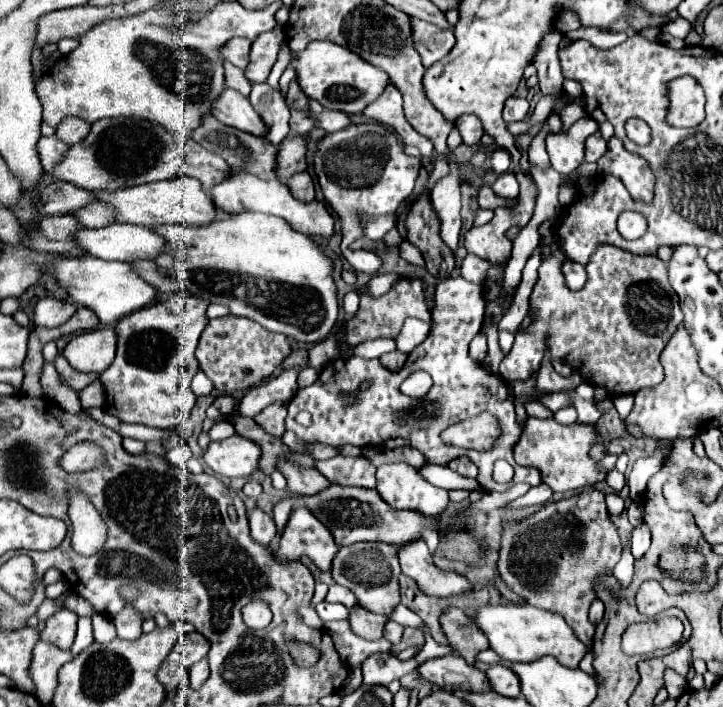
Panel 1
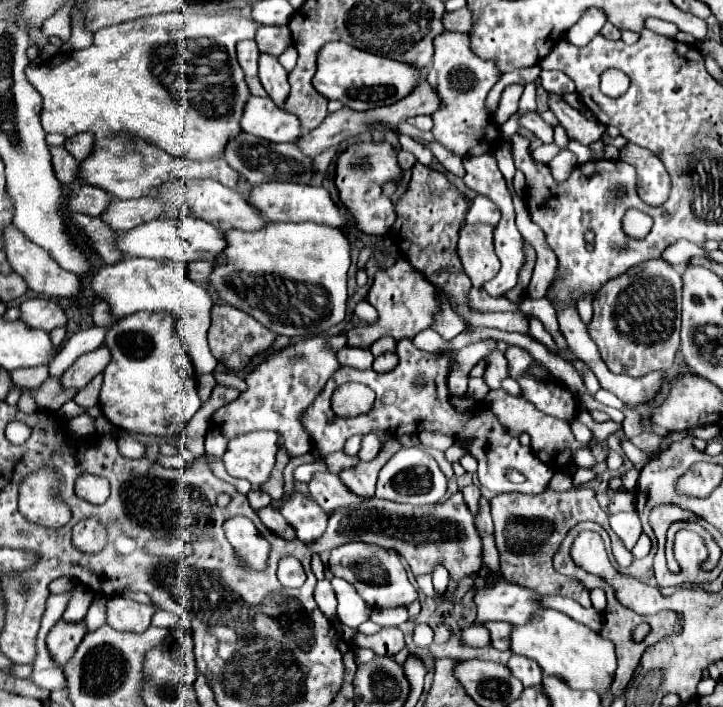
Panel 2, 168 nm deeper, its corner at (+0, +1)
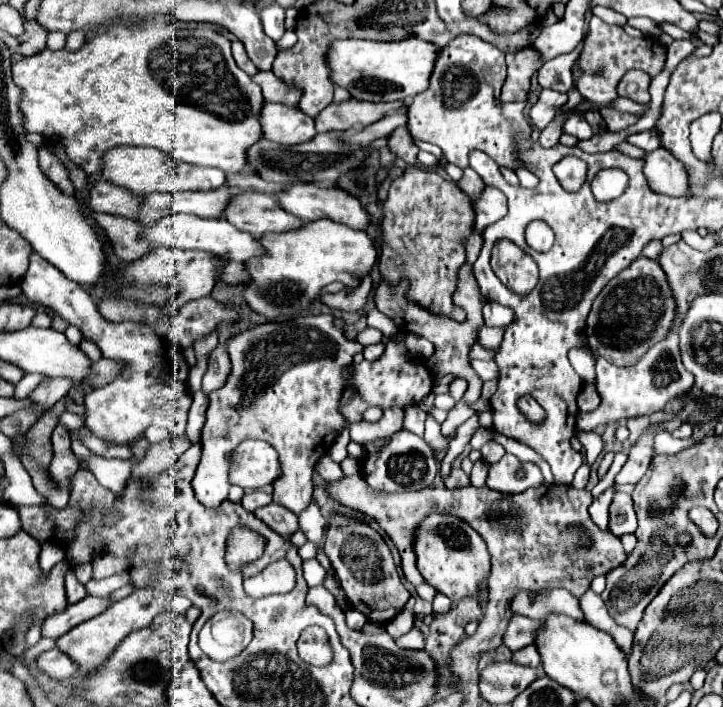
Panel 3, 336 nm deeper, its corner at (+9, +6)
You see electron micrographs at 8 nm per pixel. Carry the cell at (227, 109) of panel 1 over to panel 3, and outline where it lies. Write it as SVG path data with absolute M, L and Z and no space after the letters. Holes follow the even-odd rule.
M266 102L260 114L260 124L264 130L264 138L284 146L302 144L316 136L314 118L308 118L296 106L288 108Z

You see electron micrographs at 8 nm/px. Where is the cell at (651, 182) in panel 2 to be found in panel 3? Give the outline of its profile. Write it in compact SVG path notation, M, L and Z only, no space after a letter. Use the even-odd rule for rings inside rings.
M658 148L646 154L644 174L652 186L652 190L668 196L688 194L688 170L684 164L674 158L668 150Z

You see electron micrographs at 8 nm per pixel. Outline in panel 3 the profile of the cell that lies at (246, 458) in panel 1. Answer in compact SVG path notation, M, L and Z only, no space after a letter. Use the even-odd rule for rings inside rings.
M262 440L242 442L230 458L230 482L244 490L258 490L280 478L278 452Z

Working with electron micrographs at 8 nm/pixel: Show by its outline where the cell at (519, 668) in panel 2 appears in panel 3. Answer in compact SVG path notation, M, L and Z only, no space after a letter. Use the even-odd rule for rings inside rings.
M530 644L518 652L512 654L512 662L516 664L524 664L524 666L532 666L532 668L538 668L540 666L540 652L538 652L538 646L536 644Z

